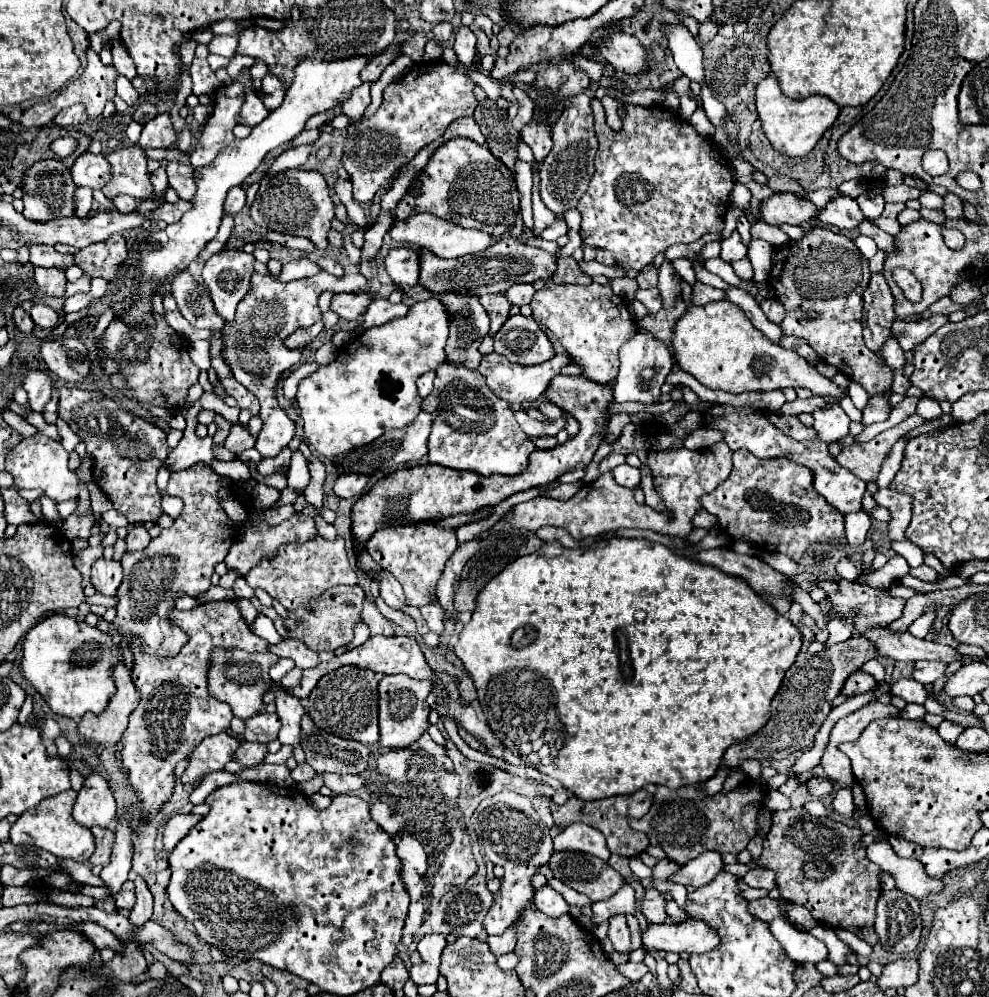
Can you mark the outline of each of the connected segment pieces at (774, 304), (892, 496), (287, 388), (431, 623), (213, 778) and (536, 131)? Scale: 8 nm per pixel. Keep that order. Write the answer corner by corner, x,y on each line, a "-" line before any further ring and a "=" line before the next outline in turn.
773,298
763,300
763,302
761,302
761,310
763,310
769,320
773,320
773,322
777,322
777,324
781,324
783,318
785,318
785,308
779,300
773,300
=
879,488
879,492
873,496
879,506
885,506
891,510
891,522
889,522
889,536
891,540
907,540
905,526
911,522
913,514
912,498
891,488
=
315,362
304,363
301,367
295,369
287,377
283,379
282,390
284,396
291,400
296,396
299,382
315,372
318,369
318,365
=
435,602
435,604
429,604
429,606
421,606
419,608
429,630
435,632
435,634
441,634
443,628
445,628
445,616
443,616
443,608
=
225,770
213,772
213,774
205,776
205,780
191,792
189,800
191,800
191,804
193,805
202,804
217,788
221,788
221,786
225,786
225,784
233,784
233,782
249,782
249,780
245,780
245,778
241,778
241,776
235,776
235,774
231,774
231,772
225,772
=
529,122
529,126
525,126
525,130
521,132
525,144
531,146
537,162
545,162
553,142
551,142
551,132
545,124
535,124
535,122

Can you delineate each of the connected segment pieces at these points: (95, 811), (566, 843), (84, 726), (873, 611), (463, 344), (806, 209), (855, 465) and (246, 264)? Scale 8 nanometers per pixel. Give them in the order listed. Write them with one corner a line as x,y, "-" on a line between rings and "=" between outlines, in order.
89,774
73,806
73,818
85,826
109,828
117,818
117,804
109,784
99,774
=
583,822
567,826
555,838
555,850
557,852
585,852
601,860
609,860
611,856
605,846
605,836
599,830
593,830
593,827
=
123,664
113,672
113,680
117,686
113,704
109,704
101,716
85,714
77,726
77,734
93,746
115,746
125,732
131,710
135,710
139,702
139,694
131,682
131,672
=
839,580
839,592
829,598
835,612
839,612
841,616
851,616
857,612
853,636
857,636
857,630
869,626
891,624
903,614
905,608
903,598
891,598
885,594
885,590
875,590
849,580
=
443,294
441,302
453,314
449,324
449,340
445,352
451,362
477,368
481,362
479,344
489,332
489,318
477,296
=
791,192
775,194
761,204
761,220
769,222
773,226
777,226
781,222
803,224
803,222
817,218
819,212
821,210
813,202
809,202
805,198
797,198
=
911,414
907,420
903,420
901,424
897,424
891,430
881,432
879,436
875,436
873,440
869,440
867,444
855,444
855,446
847,446
841,450
841,454
837,456
837,462
851,470
855,476
859,476
865,482
877,482
879,470
885,462
885,458
889,456
893,444
907,432
911,432
913,428
921,426
925,420
919,414
=
219,252
213,254
203,268
203,282
205,282
205,290
209,292
215,310
221,318
225,318
227,322
231,322
235,318
235,308
237,304
243,300
243,296
249,292
251,288
251,276
255,272
255,256
249,252

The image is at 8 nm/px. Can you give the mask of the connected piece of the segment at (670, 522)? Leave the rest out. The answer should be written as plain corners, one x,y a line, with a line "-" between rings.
723,440
713,444
713,448
707,448
707,450
669,448
669,450
649,452
649,468
657,470
657,496
663,500
671,516
647,504
637,504
633,500
633,492
629,488
615,484
611,472
607,472
599,476
593,484
583,486
567,502
539,496
529,502
517,504
513,512
509,512
503,520
499,520
489,530
489,534
499,532
499,530
511,530
511,528
525,528
525,530
537,532
541,526
559,526
559,528
565,528
577,540
587,538
587,536
597,536
597,534
617,530
617,528
645,528
659,534
687,538
693,530
693,516
703,510
701,498
705,494
711,494
731,474
733,470
731,456
733,456
733,450
729,450
729,446

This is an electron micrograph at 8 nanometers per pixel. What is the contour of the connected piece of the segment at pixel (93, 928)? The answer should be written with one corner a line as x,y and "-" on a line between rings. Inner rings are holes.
85,922
85,924
81,924
81,926
77,926
99,950
101,948
111,948
111,950
115,950
117,954
123,950
123,944
121,944
121,940
113,934
113,932
109,932
107,928
103,928
103,926
97,926
97,924
93,924
93,922

